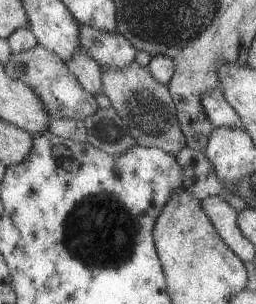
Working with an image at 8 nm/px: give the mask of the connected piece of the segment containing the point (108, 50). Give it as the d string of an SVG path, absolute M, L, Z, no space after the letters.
M78 24L80 47L102 67L121 68L134 59L135 47L118 32L97 30L84 24Z

